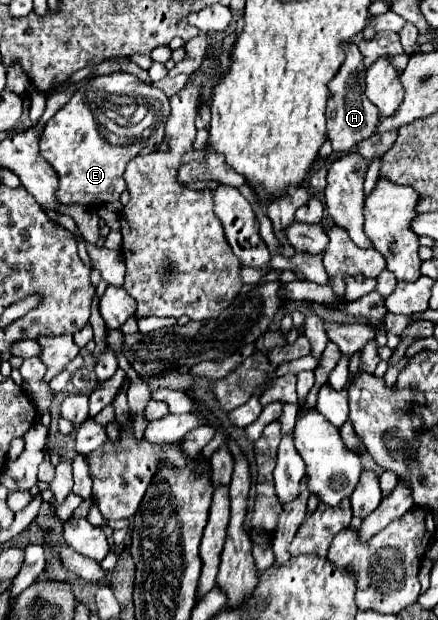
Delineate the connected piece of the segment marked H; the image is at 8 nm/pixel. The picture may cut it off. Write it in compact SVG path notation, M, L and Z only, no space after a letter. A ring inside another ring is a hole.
M349 42L347 46L343 46L343 52L345 52L345 62L341 64L339 72L327 86L329 94L331 94L327 100L327 136L337 154L351 152L357 146L357 142L369 138L369 134L373 134L379 124L377 106L373 106L373 102L369 102L369 98L365 98L367 68L363 64L363 54L355 42Z

